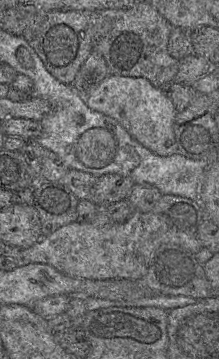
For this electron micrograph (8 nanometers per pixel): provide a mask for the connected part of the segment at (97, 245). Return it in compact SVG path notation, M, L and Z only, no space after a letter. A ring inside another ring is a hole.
M133 212L123 223L96 225L72 222L65 225L22 250L22 263L47 264L71 278L137 281L147 273L152 258L162 245L180 246L192 254L202 247L196 235L173 229L153 212Z

